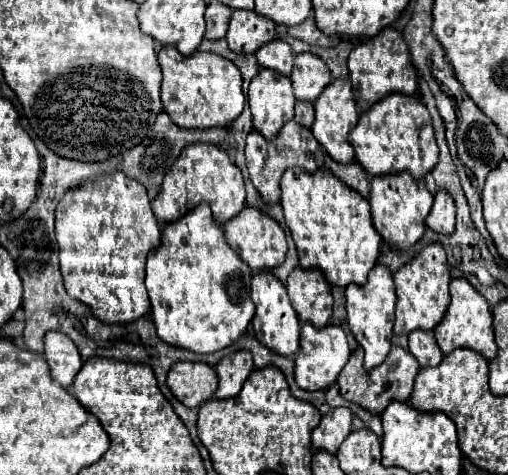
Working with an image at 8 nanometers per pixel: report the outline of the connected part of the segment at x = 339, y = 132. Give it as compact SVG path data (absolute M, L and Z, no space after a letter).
M334 79L330 83L330 87L326 87L326 91L322 91L322 95L318 97L318 101L314 103L314 109L316 109L316 119L312 125L312 133L318 139L318 143L328 151L328 155L332 159L338 159L338 163L354 161L354 149L348 141L348 135L358 123L358 109L356 109L350 81L348 79Z

